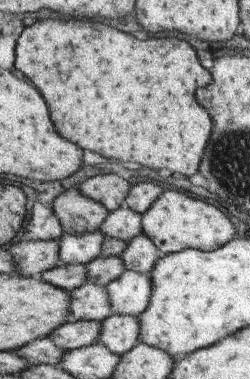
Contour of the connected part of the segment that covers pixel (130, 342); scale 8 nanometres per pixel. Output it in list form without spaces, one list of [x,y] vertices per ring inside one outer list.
[[[112,314],[99,323],[102,325],[102,334],[96,344],[103,344],[116,356],[130,351],[139,342],[142,322],[138,317]]]

